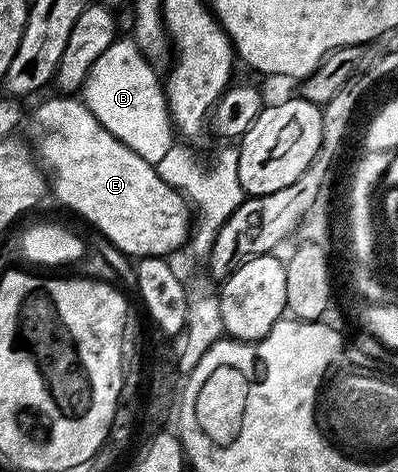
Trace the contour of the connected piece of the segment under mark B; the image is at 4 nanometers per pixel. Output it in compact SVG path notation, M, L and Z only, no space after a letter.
M116 39L111 46L100 55L97 63L89 71L81 90L81 100L89 107L89 111L112 133L129 151L137 151L141 159L145 159L156 167L162 166L162 161L172 156L177 134L171 124L171 112L167 110L167 94L161 77L155 74L147 54L140 51L139 46L131 39Z

